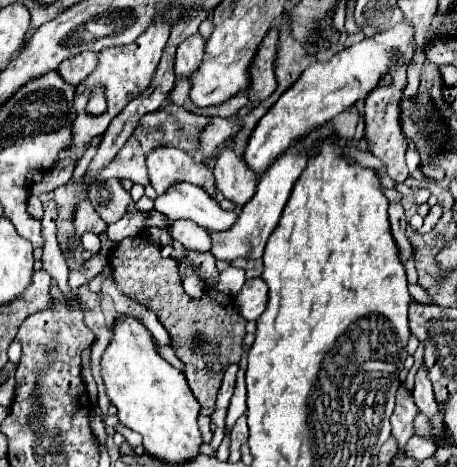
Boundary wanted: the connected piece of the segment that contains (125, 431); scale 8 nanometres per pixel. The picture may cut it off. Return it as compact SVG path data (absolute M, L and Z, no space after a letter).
M122 424L117 425L115 431L121 433L133 449L142 443L142 436L139 433L130 430Z

